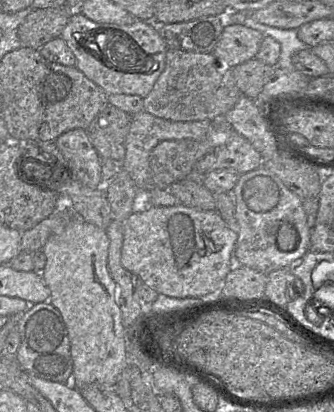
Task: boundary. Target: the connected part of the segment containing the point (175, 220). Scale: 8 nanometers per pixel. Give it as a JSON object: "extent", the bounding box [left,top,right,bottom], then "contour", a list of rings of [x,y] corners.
{"extent":[121,205,238,298],"contour":[[[185,205],[171,207],[147,206],[136,210],[123,223],[121,264],[159,294],[173,298],[202,297],[219,291],[235,265],[234,249],[238,234],[216,211],[204,211]]]}

